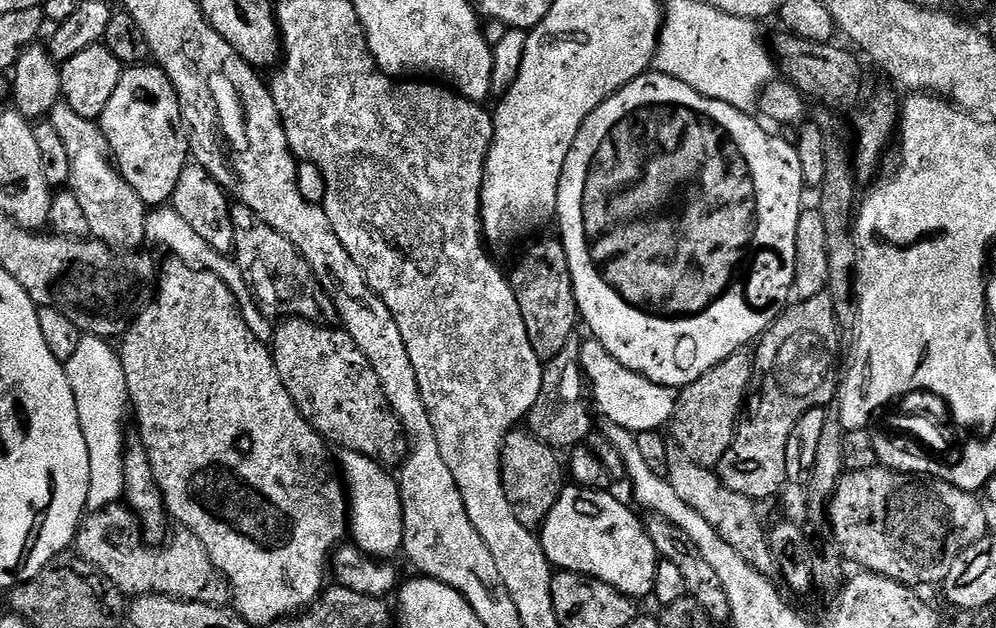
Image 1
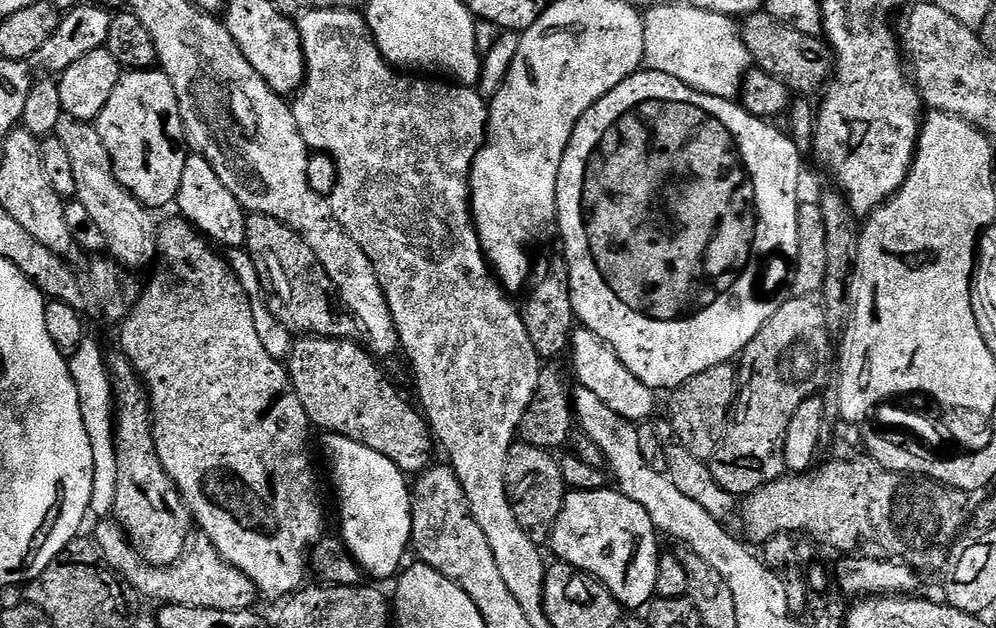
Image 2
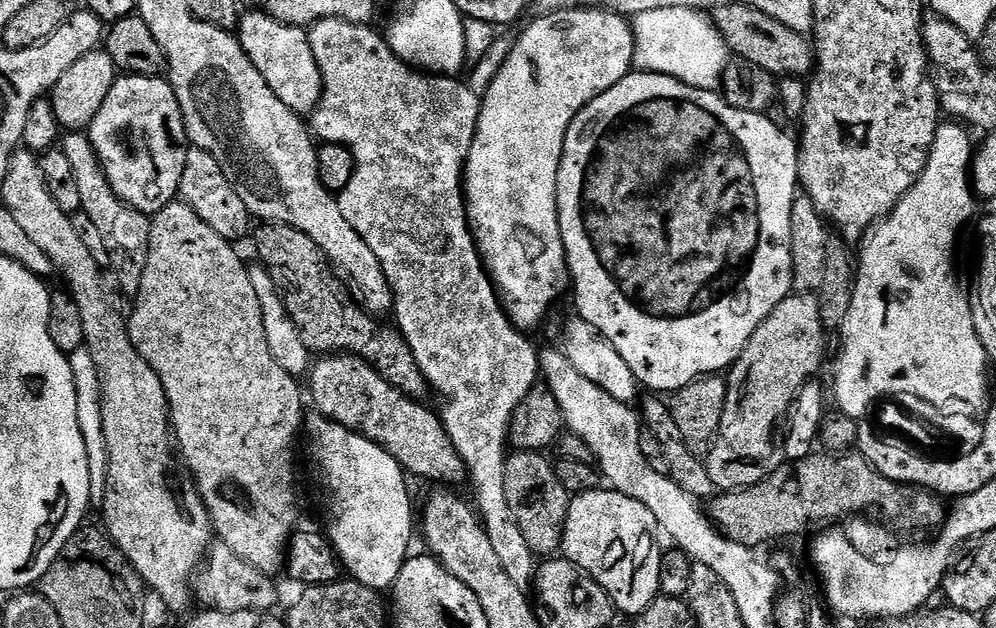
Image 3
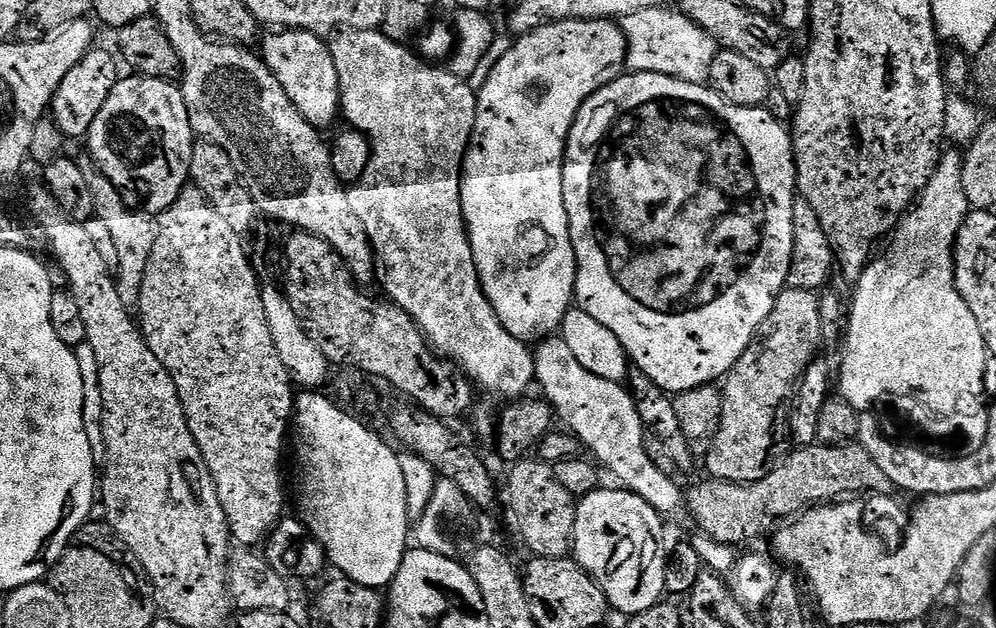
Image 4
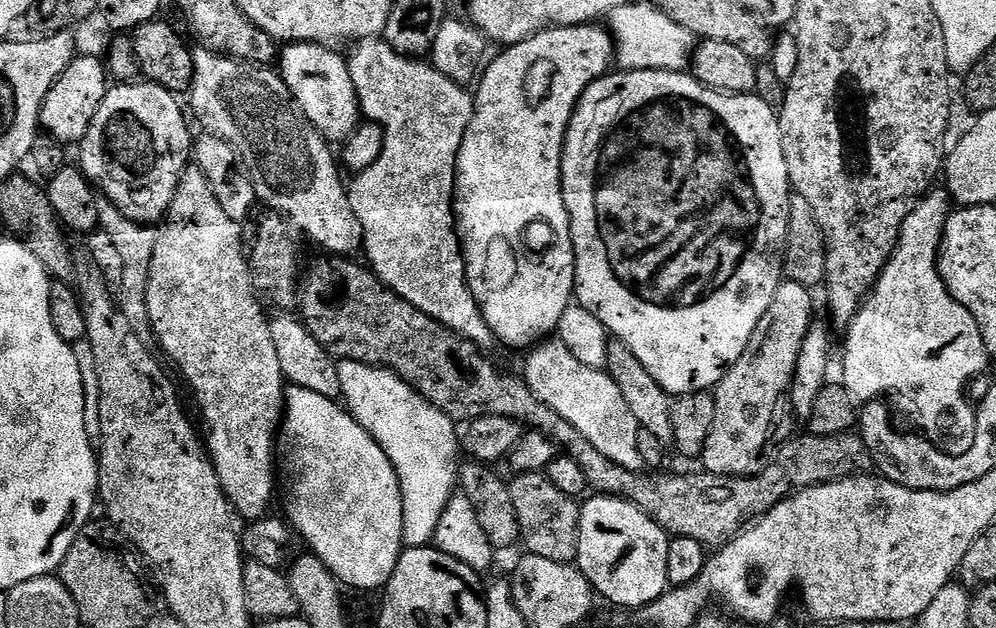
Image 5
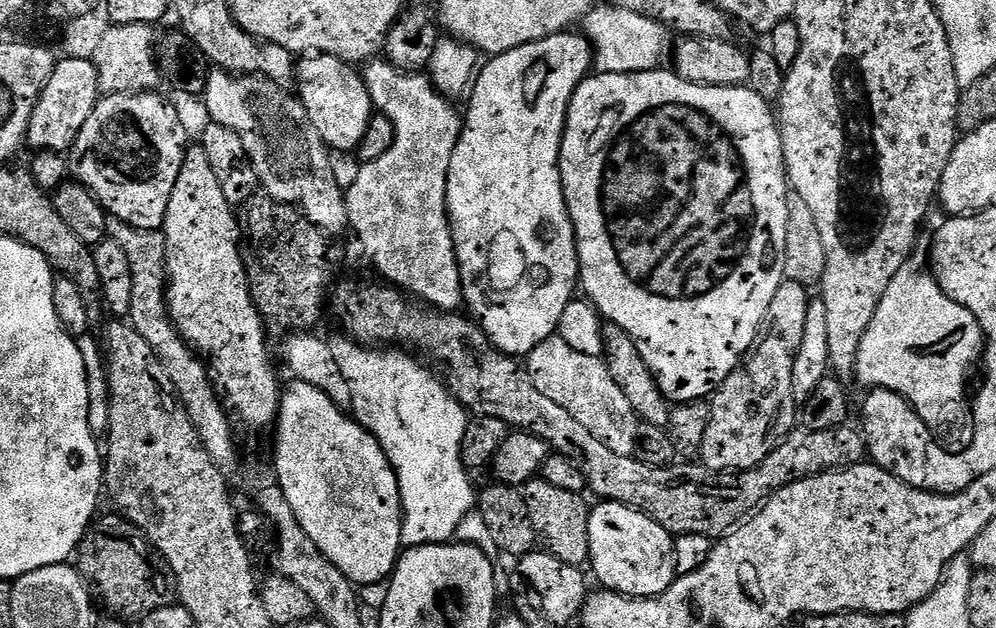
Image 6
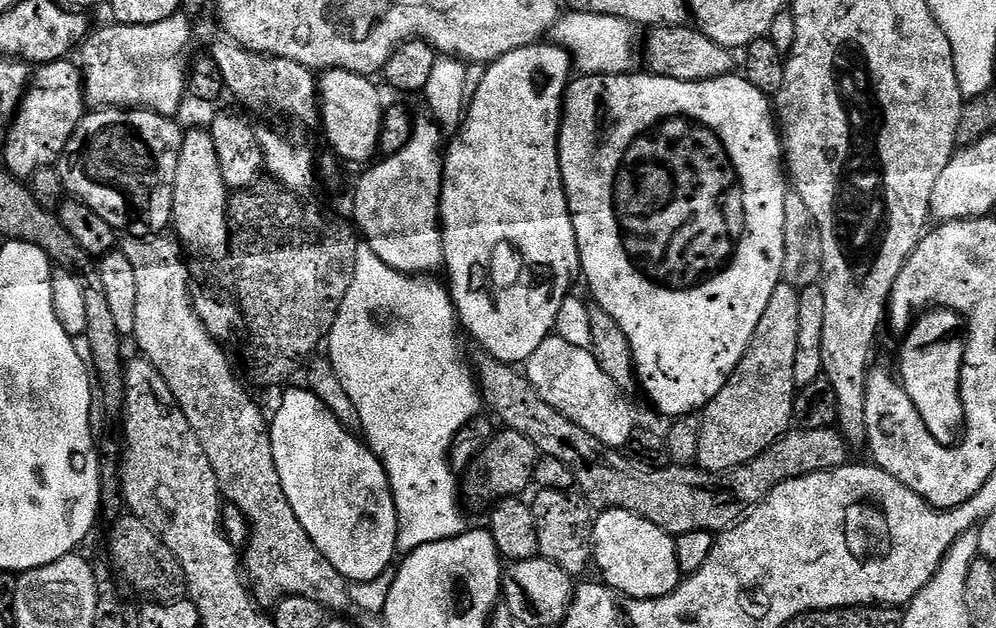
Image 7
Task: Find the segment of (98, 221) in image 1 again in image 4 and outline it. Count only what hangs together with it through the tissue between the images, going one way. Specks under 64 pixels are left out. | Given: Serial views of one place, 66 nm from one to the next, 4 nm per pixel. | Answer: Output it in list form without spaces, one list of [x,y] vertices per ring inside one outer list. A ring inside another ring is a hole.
[[[91,159],[79,161],[82,174],[86,178],[86,186],[90,186],[90,198],[94,198],[95,219],[106,226],[110,238],[114,238],[114,247],[118,249],[118,266],[114,269],[114,279],[118,286],[118,298],[122,298],[125,308],[132,310],[140,303],[140,287],[146,274],[146,262],[150,258],[150,250],[154,250],[156,225],[147,215],[133,210],[115,186],[100,173],[100,169]]]

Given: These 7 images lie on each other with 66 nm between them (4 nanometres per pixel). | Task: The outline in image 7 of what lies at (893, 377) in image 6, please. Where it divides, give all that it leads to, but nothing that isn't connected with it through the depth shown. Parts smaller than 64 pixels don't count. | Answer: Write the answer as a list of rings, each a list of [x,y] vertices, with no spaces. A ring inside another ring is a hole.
[[[928,310],[908,329],[900,348],[900,372],[898,379],[903,384],[910,402],[918,410],[926,430],[942,446],[954,448],[960,443],[964,431],[964,403],[960,397],[960,372],[964,369],[964,346],[966,332],[962,327],[962,318],[956,312],[947,310]]]

